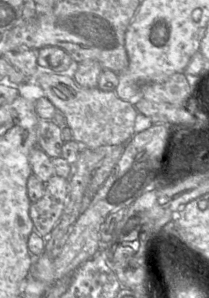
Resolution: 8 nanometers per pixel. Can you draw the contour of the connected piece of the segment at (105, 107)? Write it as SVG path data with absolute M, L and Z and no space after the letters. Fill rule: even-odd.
M39 65L35 81L43 89L45 97L64 114L73 140L82 147L97 149L101 146L125 145L135 134L134 123L138 112L133 104L121 100L115 91L81 87L69 74L52 72Z

